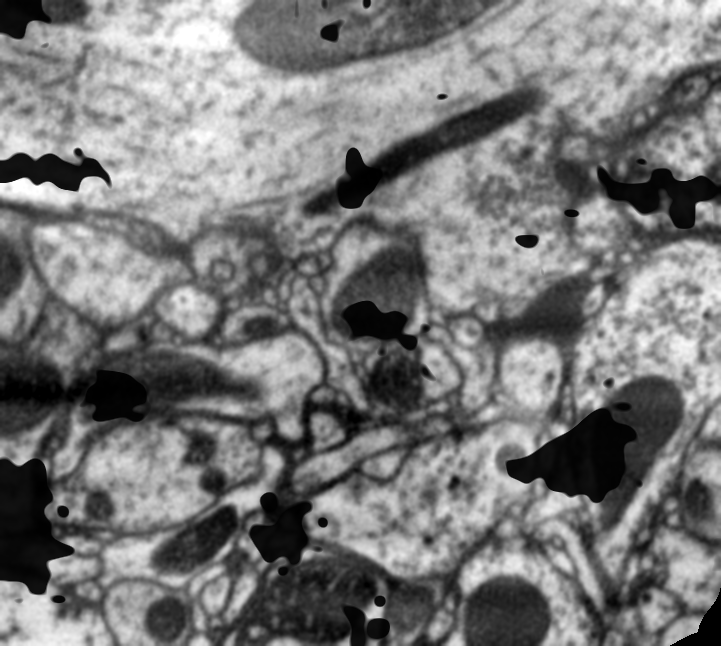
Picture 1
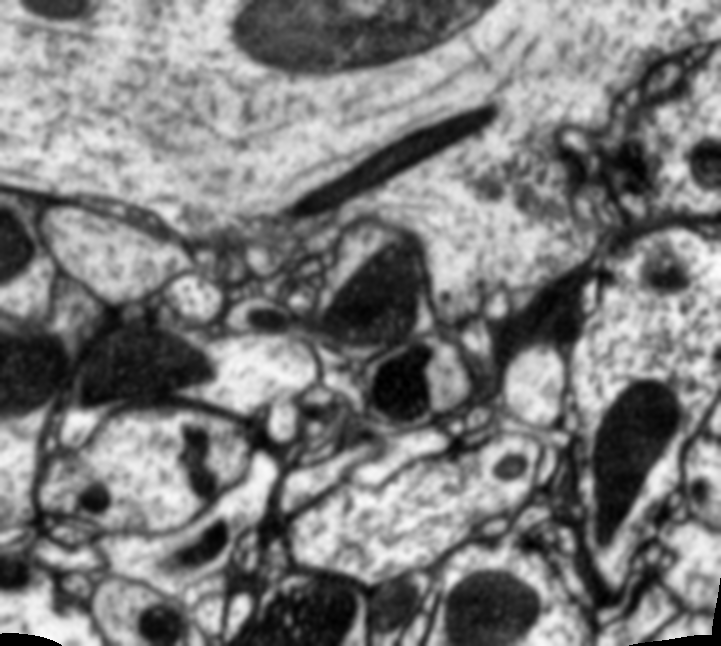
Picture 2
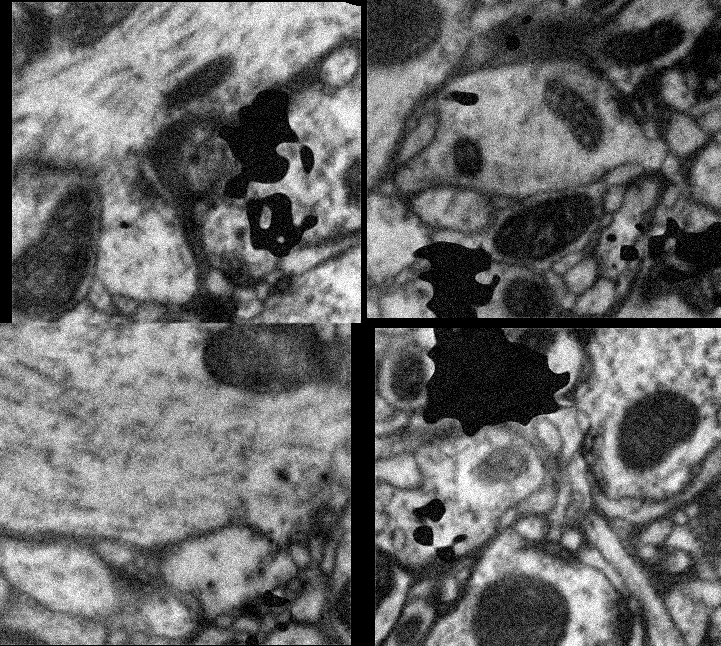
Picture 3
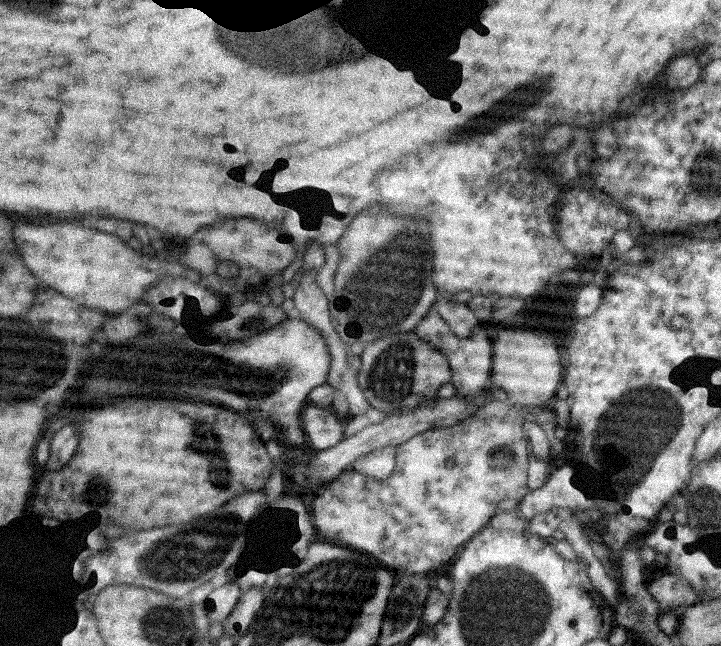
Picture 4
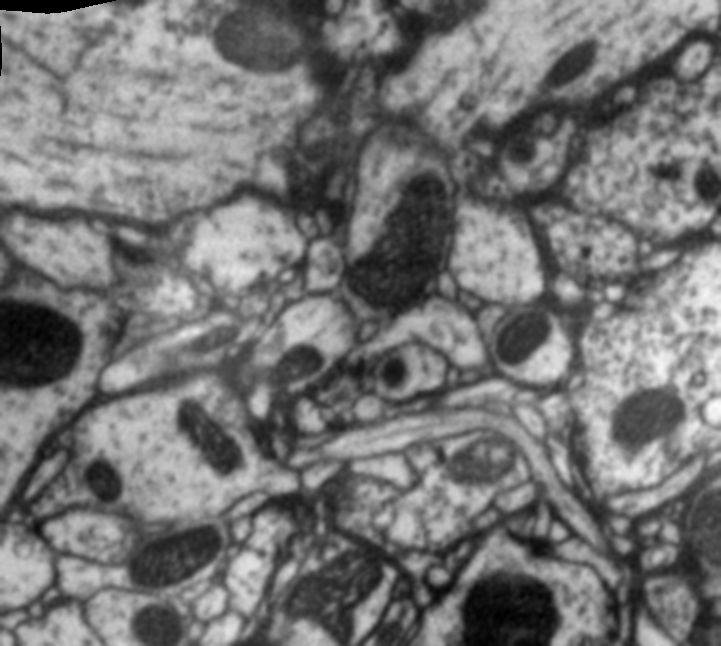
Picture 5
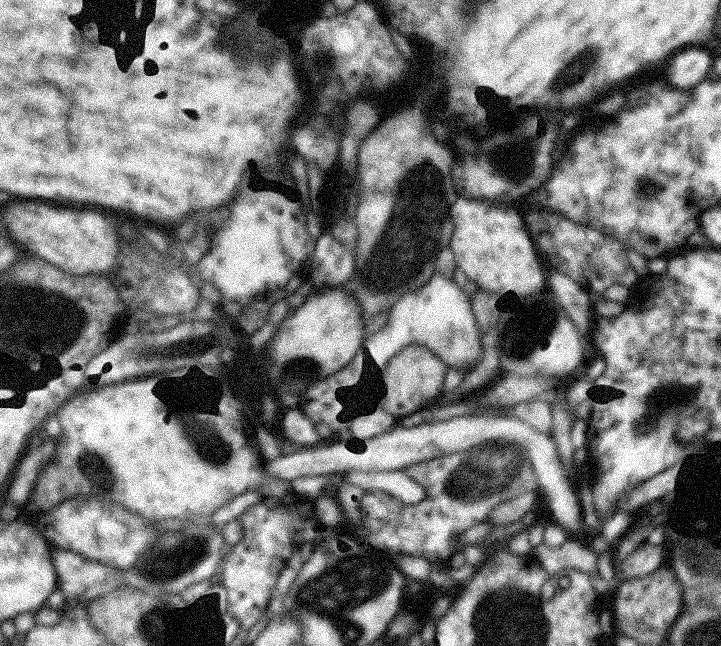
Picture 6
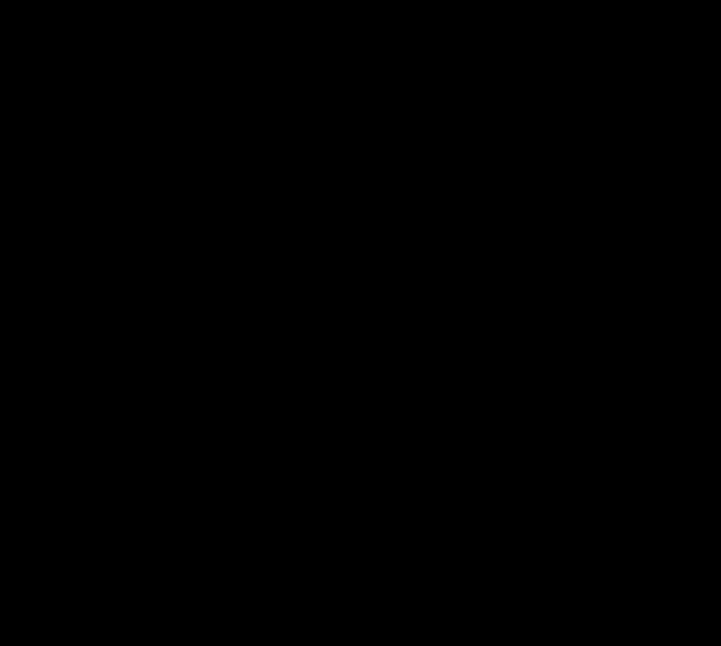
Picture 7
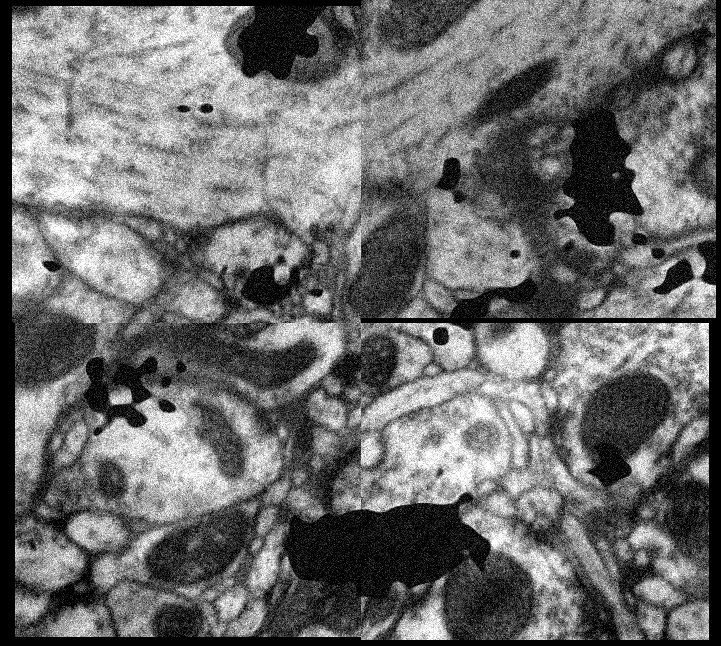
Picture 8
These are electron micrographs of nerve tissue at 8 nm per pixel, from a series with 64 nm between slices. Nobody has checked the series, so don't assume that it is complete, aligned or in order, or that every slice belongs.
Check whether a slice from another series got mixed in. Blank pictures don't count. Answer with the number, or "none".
none

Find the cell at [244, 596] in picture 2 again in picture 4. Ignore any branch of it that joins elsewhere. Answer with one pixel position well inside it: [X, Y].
[250, 602]

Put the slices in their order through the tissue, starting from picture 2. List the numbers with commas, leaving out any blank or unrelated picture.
2, 1, 4, 8, 3, 5, 6

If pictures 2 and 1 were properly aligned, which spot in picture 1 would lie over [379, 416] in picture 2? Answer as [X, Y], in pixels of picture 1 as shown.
[380, 406]

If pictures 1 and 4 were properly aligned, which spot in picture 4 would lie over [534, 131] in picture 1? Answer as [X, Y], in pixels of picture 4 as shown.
[530, 127]

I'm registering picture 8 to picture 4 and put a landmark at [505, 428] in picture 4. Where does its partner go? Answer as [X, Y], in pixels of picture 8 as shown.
[489, 408]

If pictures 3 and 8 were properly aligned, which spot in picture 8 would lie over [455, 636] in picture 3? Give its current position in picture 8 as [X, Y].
[425, 615]

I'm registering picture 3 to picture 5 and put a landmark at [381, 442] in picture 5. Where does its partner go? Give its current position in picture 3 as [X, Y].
[395, 447]

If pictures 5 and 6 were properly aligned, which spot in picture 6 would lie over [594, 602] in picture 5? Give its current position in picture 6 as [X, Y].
[579, 610]

